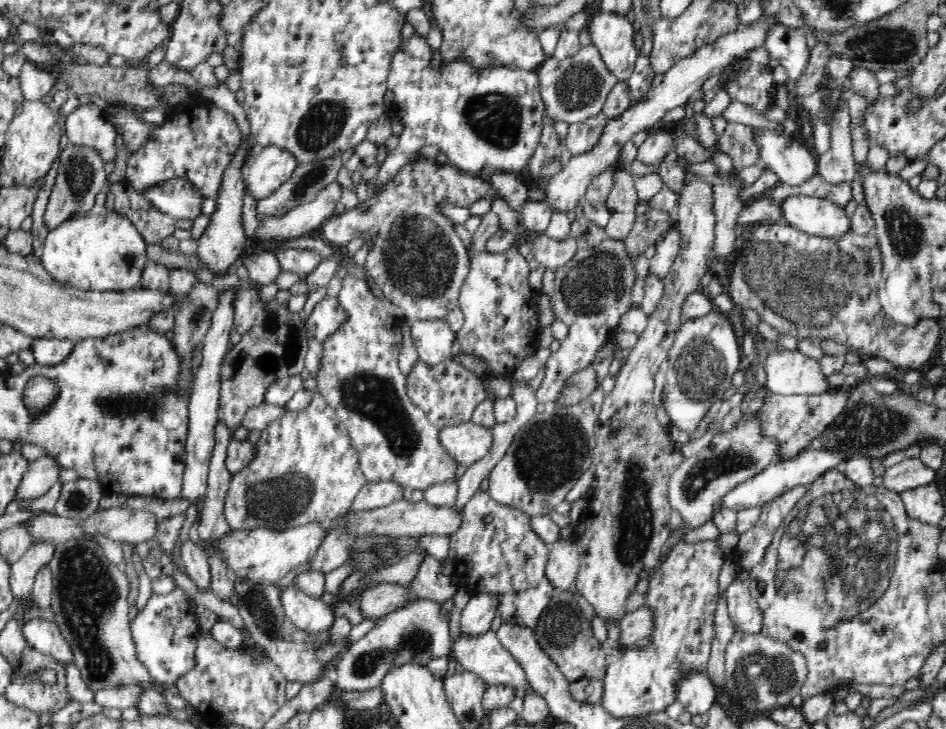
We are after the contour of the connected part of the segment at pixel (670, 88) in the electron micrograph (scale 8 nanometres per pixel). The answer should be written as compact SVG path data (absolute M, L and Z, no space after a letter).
M763 14L759 20L722 35L713 44L698 49L693 56L680 60L666 72L657 74L647 96L628 108L620 117L610 119L604 128L603 136L590 152L572 156L566 162L566 166L550 178L544 190L544 200L550 201L548 206L553 212L567 213L570 209L575 209L585 199L585 193L593 178L604 170L612 168L614 160L620 158L620 151L628 139L632 139L640 131L657 126L658 122L662 122L666 112L686 105L690 96L696 93L708 78L722 73L729 64L745 59L754 49L764 46L763 38L766 37L767 26L772 23L777 24L776 18L772 15L766 17L766 14Z

